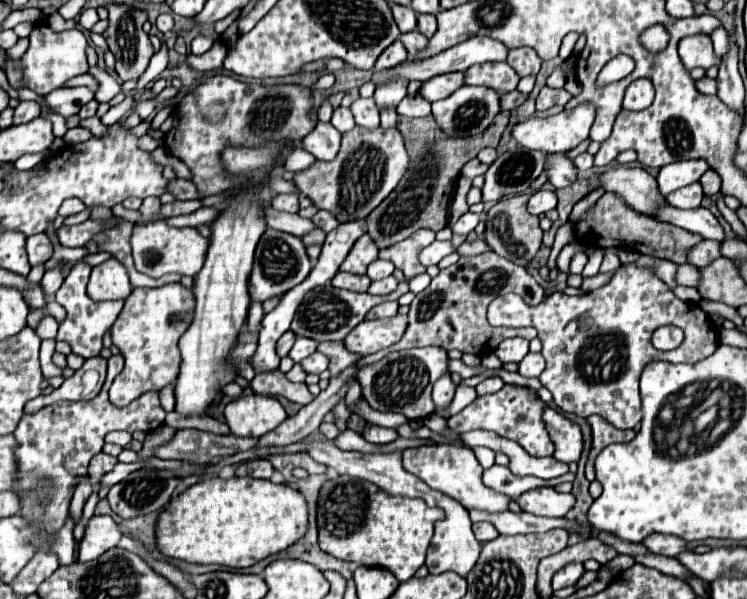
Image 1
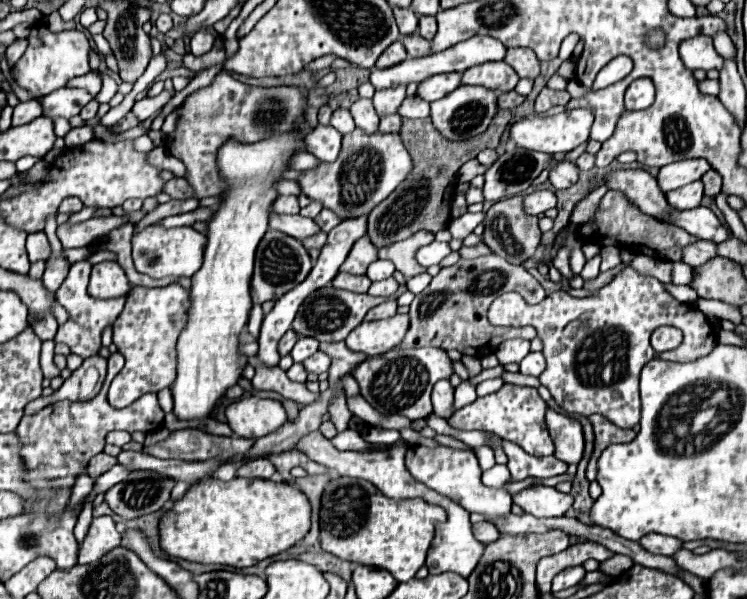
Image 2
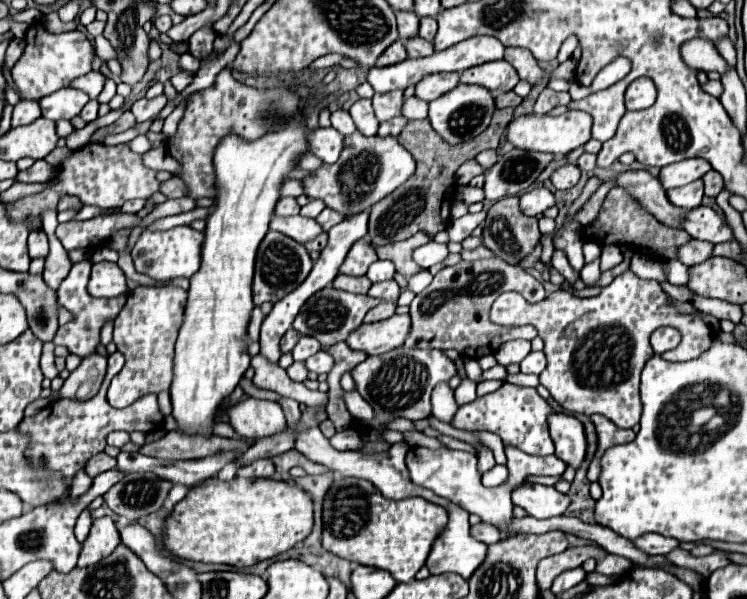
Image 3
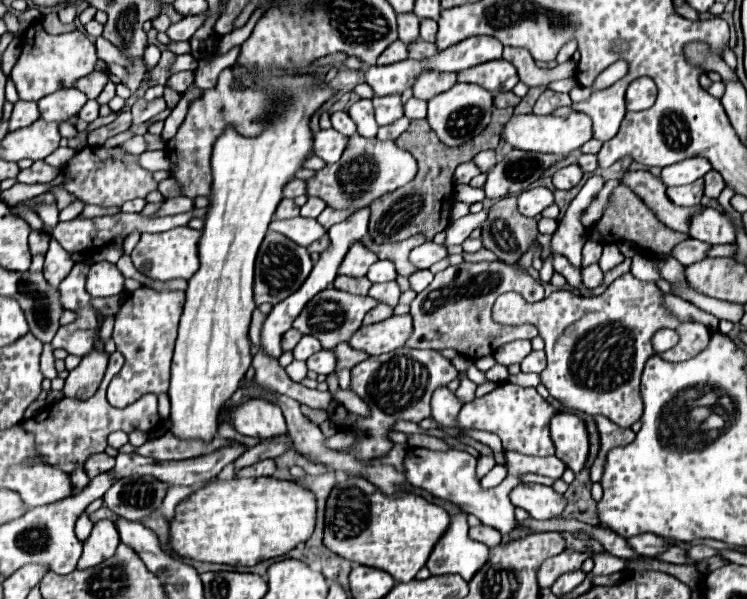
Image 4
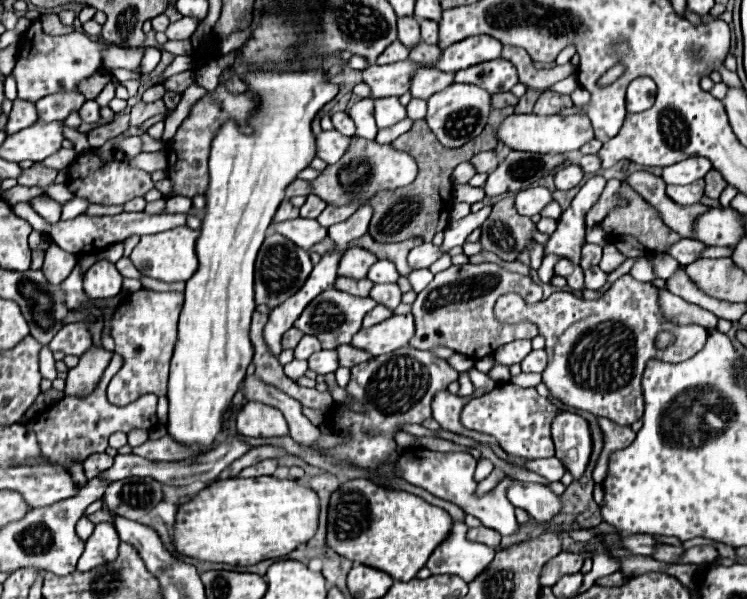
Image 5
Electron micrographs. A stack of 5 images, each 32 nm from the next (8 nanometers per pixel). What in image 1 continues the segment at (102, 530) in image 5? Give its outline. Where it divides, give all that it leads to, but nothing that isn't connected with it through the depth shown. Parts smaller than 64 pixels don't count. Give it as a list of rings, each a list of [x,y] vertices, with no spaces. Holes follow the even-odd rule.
[[[92,516],[78,548],[78,562],[98,560],[104,552],[108,552],[108,548],[116,548],[120,538],[122,532],[118,532],[118,526],[112,516]]]

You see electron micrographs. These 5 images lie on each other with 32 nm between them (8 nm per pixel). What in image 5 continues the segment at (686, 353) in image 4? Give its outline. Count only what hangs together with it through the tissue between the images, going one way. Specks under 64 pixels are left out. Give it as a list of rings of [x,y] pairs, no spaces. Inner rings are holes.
[[[630,274],[618,278],[600,300],[584,300],[576,298],[570,292],[556,292],[550,298],[528,306],[518,294],[506,294],[496,302],[494,312],[502,322],[536,322],[536,318],[548,318],[550,312],[556,312],[556,304],[572,304],[574,308],[600,308],[600,312],[578,320],[564,334],[554,338],[552,344],[546,346],[550,356],[548,366],[542,372],[542,382],[560,402],[588,410],[590,414],[608,418],[620,426],[630,426],[644,414],[642,372],[646,368],[646,362],[654,358],[672,364],[684,362],[700,352],[708,340],[708,330],[704,326],[676,326],[664,320],[658,308],[658,288],[650,282],[634,280]],[[660,332],[670,332],[676,338],[664,350],[656,350],[656,336]]]

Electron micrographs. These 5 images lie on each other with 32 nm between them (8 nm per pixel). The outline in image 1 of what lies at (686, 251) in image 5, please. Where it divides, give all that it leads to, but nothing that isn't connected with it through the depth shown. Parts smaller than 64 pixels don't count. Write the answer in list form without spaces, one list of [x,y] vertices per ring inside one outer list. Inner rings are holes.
[[[702,240],[688,252],[688,262],[698,268],[708,266],[716,258],[720,258],[720,242],[716,240]]]

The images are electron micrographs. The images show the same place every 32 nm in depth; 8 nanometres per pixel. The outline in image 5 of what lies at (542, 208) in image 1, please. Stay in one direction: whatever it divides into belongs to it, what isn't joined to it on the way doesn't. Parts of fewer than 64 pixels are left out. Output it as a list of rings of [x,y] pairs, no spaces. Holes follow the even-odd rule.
[[[538,186],[538,188],[528,188],[528,190],[522,190],[514,196],[514,206],[516,210],[522,214],[522,216],[534,216],[534,214],[540,214],[540,210],[552,202],[552,192]]]

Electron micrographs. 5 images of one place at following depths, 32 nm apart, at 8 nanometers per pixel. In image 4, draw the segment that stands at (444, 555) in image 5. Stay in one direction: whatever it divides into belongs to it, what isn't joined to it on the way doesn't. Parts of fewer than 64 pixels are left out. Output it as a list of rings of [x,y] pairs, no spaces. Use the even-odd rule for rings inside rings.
[[[466,514],[452,516],[450,528],[438,546],[432,550],[432,556],[426,562],[426,568],[434,574],[460,574],[466,582],[490,560],[490,548],[476,540],[468,538]]]

